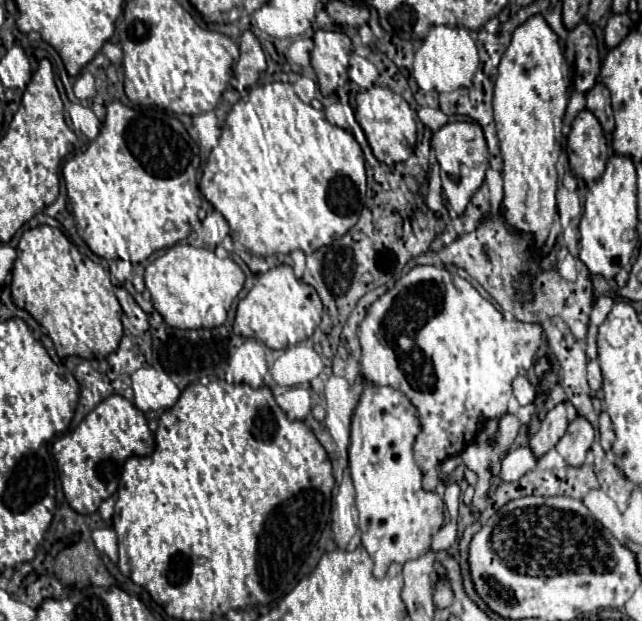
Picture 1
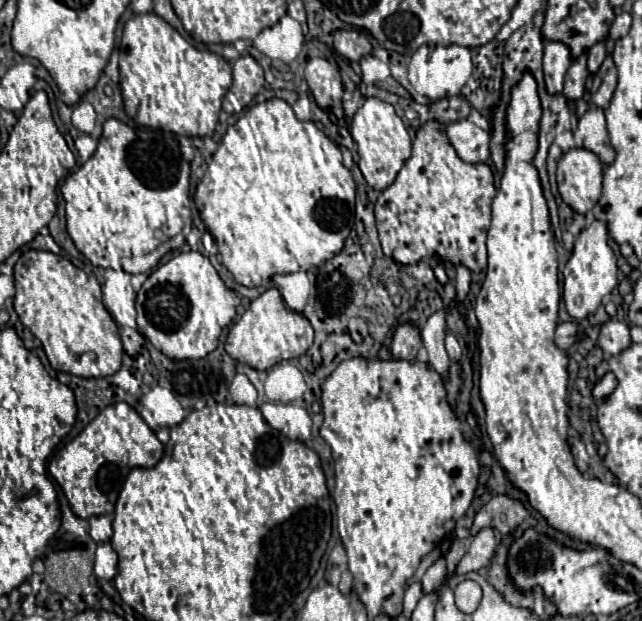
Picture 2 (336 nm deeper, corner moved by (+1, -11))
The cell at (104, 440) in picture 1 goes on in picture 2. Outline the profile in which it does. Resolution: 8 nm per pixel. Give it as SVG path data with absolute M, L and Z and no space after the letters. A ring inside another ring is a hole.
M116 403L100 411L74 441L58 449L52 455L48 469L64 489L72 511L80 519L88 519L94 515L114 513L114 503L130 469L154 467L162 455L164 445L158 441L154 431L146 427L144 419L128 403Z

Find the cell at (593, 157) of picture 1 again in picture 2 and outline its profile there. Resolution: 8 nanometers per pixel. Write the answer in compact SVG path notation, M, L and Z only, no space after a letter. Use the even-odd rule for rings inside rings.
M570 149L558 161L558 191L576 213L586 215L602 193L602 163L586 149Z

